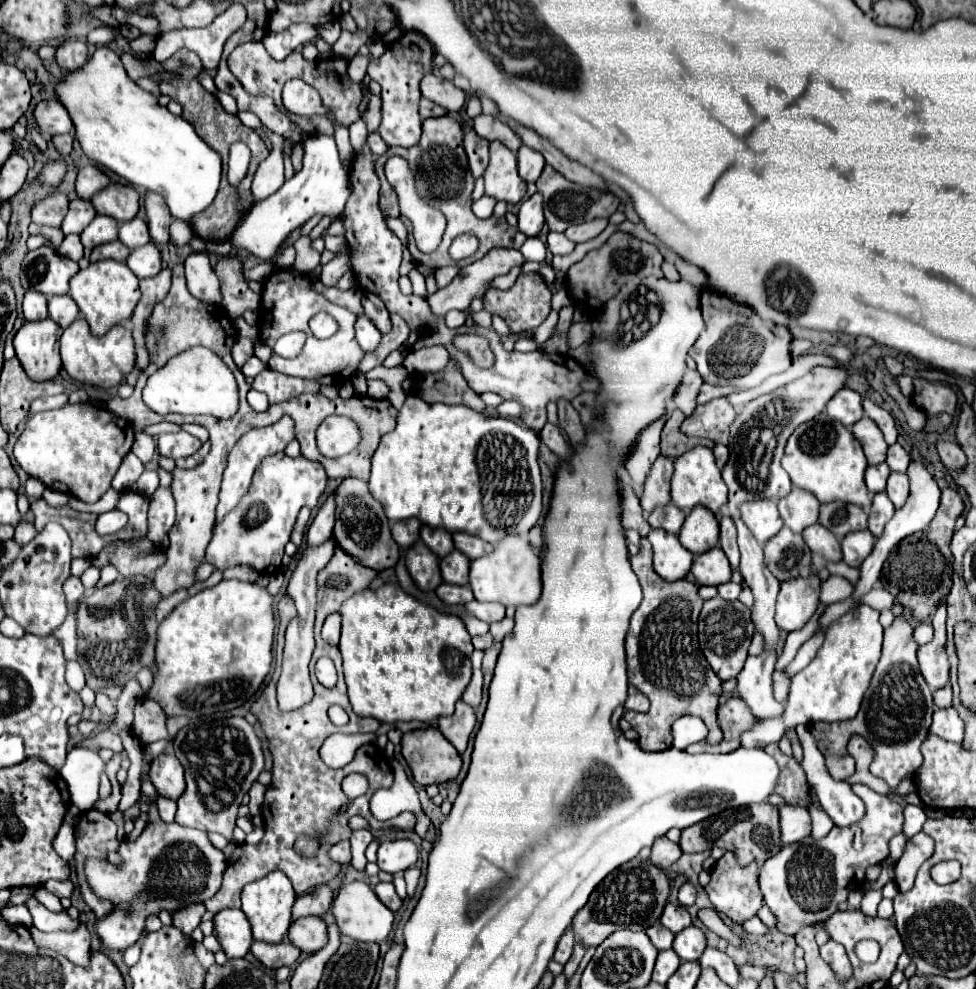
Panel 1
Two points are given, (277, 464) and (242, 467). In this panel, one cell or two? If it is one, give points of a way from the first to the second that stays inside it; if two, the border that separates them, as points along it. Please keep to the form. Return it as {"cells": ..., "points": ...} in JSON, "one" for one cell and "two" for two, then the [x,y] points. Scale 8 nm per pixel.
{"cells":"two","points":[[216,521],[221,521],[249,491],[253,474],[259,467],[259,464],[267,456],[272,456],[277,454],[277,452],[284,452]]}

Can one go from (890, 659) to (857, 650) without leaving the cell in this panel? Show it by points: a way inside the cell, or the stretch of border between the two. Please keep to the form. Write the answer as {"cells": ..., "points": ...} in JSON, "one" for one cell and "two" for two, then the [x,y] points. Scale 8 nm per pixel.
{"cells":"two","points":[[822,722],[831,723],[850,720],[859,713],[861,702],[865,692],[869,689],[882,654],[884,629]]}

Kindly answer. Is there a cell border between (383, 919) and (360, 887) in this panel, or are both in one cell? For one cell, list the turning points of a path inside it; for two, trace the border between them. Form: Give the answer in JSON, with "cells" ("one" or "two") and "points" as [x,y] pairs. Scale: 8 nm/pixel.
{"cells":"one","points":[[373,905]]}

